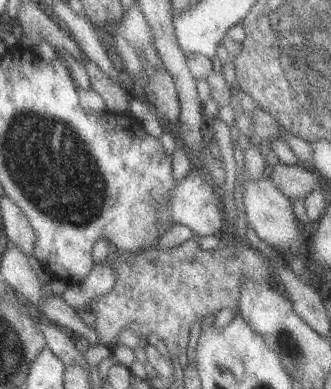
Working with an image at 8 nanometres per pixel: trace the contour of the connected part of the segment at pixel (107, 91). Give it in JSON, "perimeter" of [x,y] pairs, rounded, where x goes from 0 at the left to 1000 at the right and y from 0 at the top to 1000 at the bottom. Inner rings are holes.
{"perimeter":[[[254,147],[251,167],[266,190],[269,226],[311,257],[317,283],[384,296],[396,252],[375,224],[338,208],[290,165]]]}

